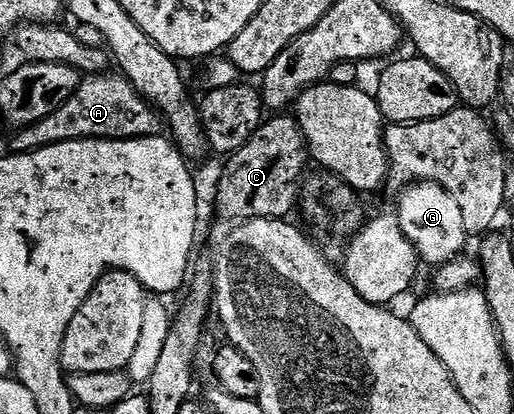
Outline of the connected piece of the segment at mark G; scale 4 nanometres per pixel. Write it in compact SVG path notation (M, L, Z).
M416 182L402 189L397 219L405 238L415 248L415 255L424 265L448 264L464 251L469 243L463 211L441 186Z

